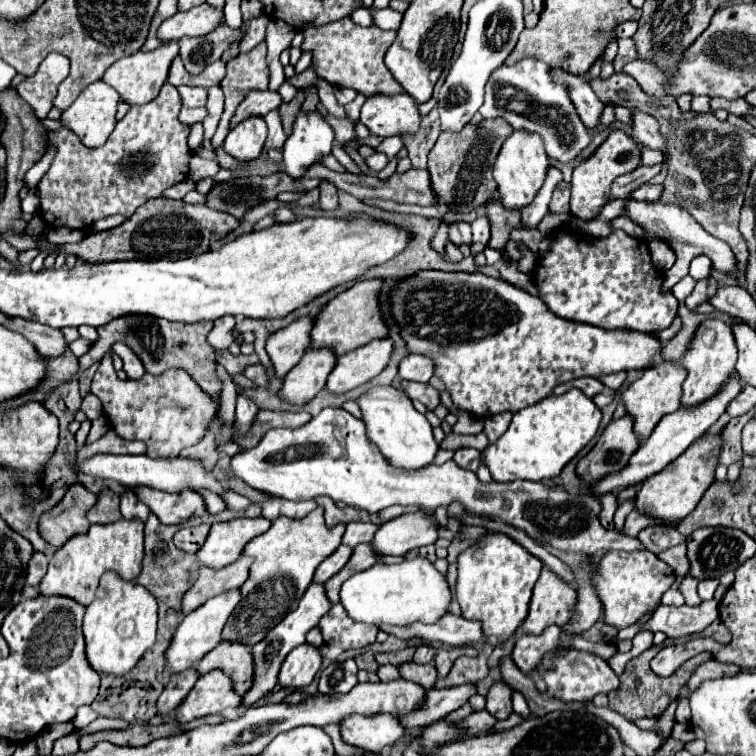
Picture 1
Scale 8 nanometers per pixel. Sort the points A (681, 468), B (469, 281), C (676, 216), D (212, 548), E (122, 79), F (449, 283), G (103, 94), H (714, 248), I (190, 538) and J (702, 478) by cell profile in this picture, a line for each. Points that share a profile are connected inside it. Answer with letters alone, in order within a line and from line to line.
A J
B F
C H
D
E
G
I

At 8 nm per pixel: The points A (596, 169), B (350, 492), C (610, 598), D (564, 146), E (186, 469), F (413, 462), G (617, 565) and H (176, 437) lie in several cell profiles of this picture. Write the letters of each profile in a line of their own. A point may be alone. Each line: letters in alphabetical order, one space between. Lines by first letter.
A
B
C G
D
E
F
H

